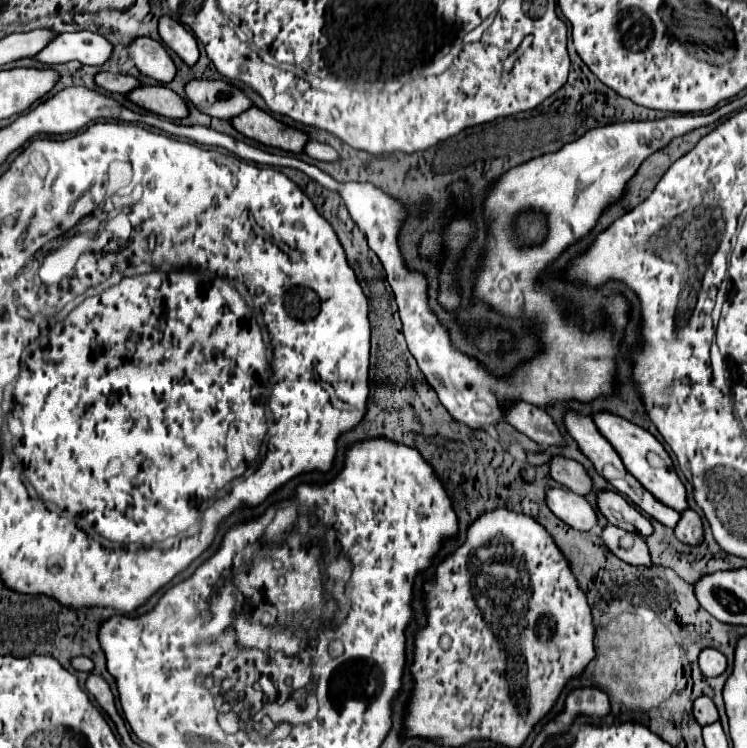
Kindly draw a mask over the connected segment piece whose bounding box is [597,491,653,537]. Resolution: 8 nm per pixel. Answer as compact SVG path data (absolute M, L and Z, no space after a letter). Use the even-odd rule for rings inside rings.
M601 491L597 505L599 505L599 511L609 519L611 525L637 533L641 537L649 537L649 533L653 533L651 519L643 515L639 509L635 509L633 505L629 505L619 493Z

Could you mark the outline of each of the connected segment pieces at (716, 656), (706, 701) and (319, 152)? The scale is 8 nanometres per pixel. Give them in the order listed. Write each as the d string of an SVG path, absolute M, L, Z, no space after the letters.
M705 649L699 655L699 667L705 677L719 677L727 669L727 659L717 649Z
M699 697L693 705L693 715L699 721L699 725L709 725L713 721L719 721L719 713L715 703L709 697Z
M309 141L305 145L305 153L317 161L335 161L339 159L339 153L331 147L331 145L325 145L325 143L317 143L317 141Z

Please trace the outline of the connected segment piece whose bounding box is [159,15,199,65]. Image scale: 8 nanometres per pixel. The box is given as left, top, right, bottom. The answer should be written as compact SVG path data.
M163 15L159 19L159 35L161 35L163 43L169 49L173 49L187 65L195 65L197 63L197 59L199 59L197 39L179 21L171 19L169 15Z

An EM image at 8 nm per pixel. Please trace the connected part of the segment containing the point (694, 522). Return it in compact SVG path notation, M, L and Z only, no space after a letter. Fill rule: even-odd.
M687 509L681 513L681 521L675 527L675 537L679 541L683 541L685 545L699 545L701 537L703 537L703 521L701 517Z

